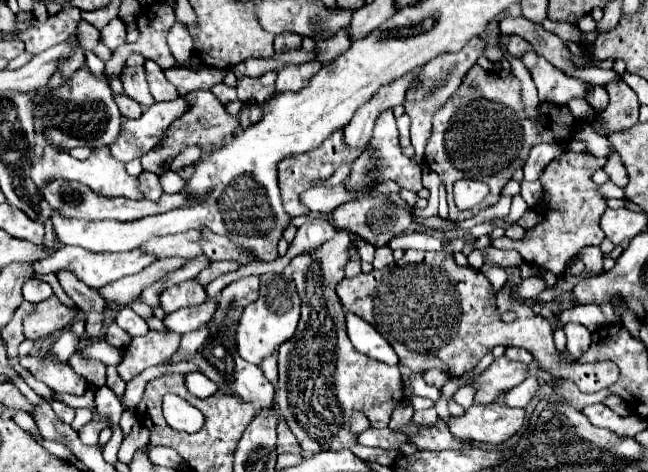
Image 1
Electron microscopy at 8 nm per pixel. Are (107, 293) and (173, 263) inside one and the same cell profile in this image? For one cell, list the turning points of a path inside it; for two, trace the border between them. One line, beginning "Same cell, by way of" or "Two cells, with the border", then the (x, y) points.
Same cell, by way of (140, 281)

